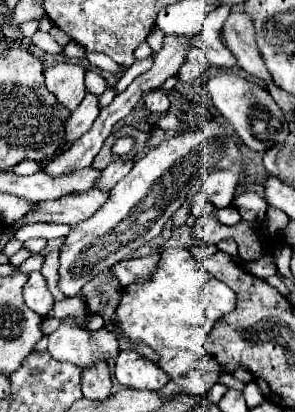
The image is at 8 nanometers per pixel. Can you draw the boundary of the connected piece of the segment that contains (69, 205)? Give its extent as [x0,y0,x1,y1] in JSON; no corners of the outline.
[24,190,106,224]

